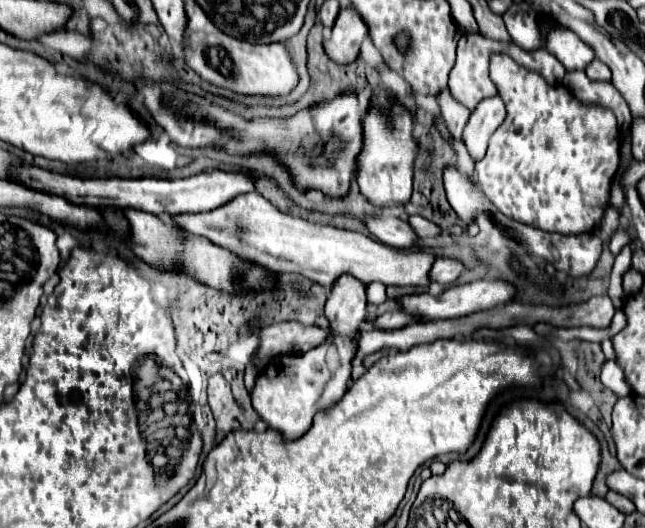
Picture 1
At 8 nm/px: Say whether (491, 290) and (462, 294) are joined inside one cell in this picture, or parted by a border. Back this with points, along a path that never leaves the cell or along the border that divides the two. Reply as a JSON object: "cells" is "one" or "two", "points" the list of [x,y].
{"cells":"one","points":[[485,297]]}

